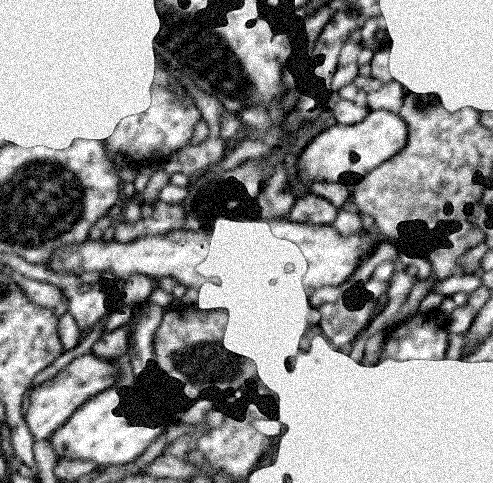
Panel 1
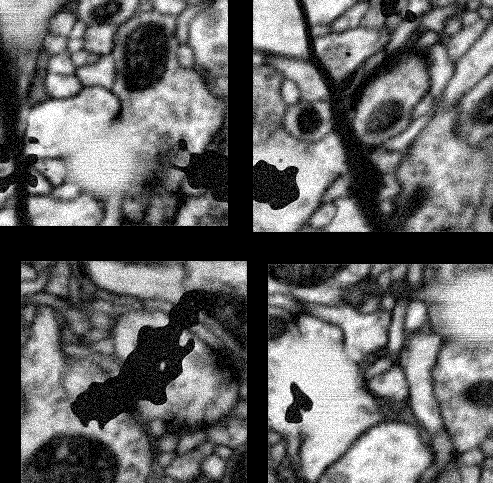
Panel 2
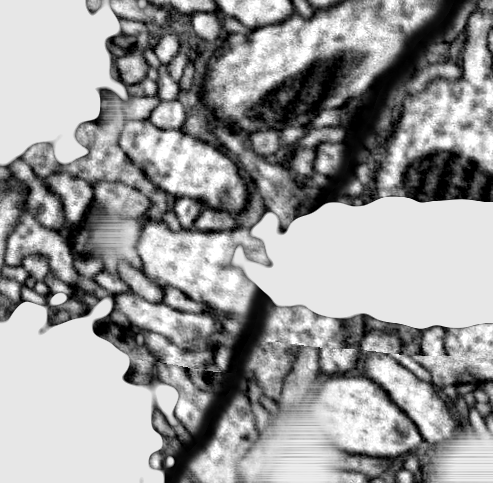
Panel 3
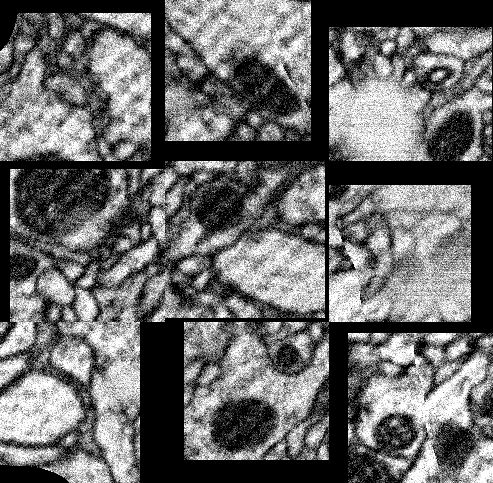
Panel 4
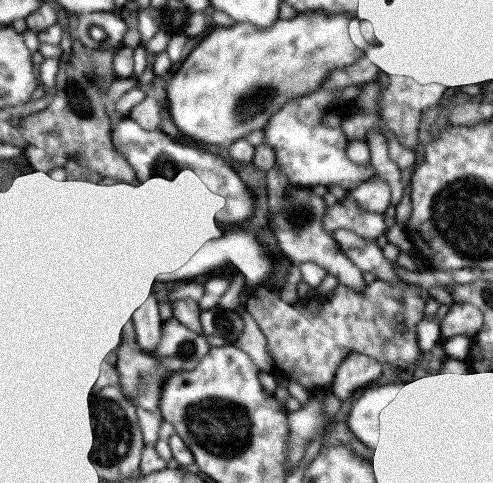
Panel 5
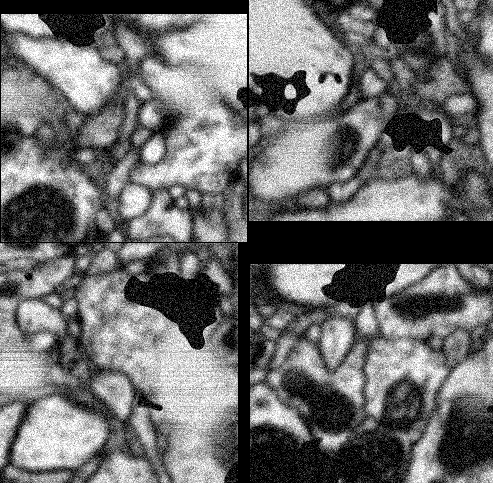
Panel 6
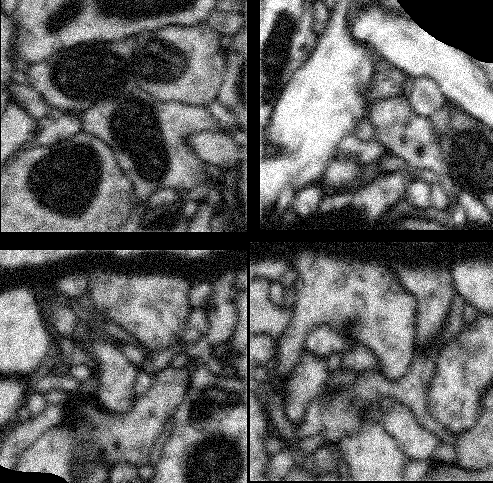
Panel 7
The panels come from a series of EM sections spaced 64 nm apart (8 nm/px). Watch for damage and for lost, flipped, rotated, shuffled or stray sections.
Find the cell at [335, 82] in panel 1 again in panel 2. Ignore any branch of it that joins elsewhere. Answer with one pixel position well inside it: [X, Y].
[55, 45]

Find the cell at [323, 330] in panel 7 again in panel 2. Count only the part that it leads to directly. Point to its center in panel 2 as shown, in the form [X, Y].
[191, 439]

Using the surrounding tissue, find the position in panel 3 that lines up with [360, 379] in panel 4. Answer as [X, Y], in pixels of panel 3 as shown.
[173, 348]

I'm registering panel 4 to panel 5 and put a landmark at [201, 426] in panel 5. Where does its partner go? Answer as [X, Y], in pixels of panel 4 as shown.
[261, 427]

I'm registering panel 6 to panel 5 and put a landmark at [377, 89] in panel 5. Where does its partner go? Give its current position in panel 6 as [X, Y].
[132, 94]

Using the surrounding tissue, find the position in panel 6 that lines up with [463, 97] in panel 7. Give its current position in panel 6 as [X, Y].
[470, 67]

